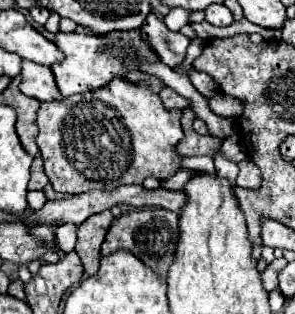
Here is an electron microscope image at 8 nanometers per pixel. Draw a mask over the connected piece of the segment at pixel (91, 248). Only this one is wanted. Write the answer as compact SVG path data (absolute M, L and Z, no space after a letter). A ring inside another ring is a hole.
M104 210L100 214L90 216L86 222L82 222L78 226L78 240L76 240L76 254L80 256L82 264L84 264L84 272L88 276L94 276L94 272L98 272L98 264L100 264L100 244L104 242L104 236L110 228L110 222L114 220L110 210Z

